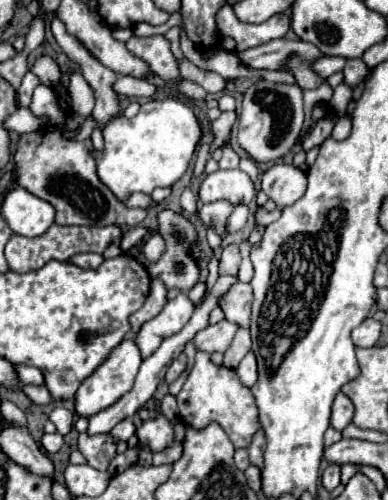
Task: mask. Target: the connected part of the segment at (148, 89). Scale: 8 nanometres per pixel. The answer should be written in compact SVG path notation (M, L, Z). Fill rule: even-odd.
M118 77L114 83L116 93L124 93L126 97L146 97L150 99L156 93L156 87L146 81L146 79L136 79L136 77Z

